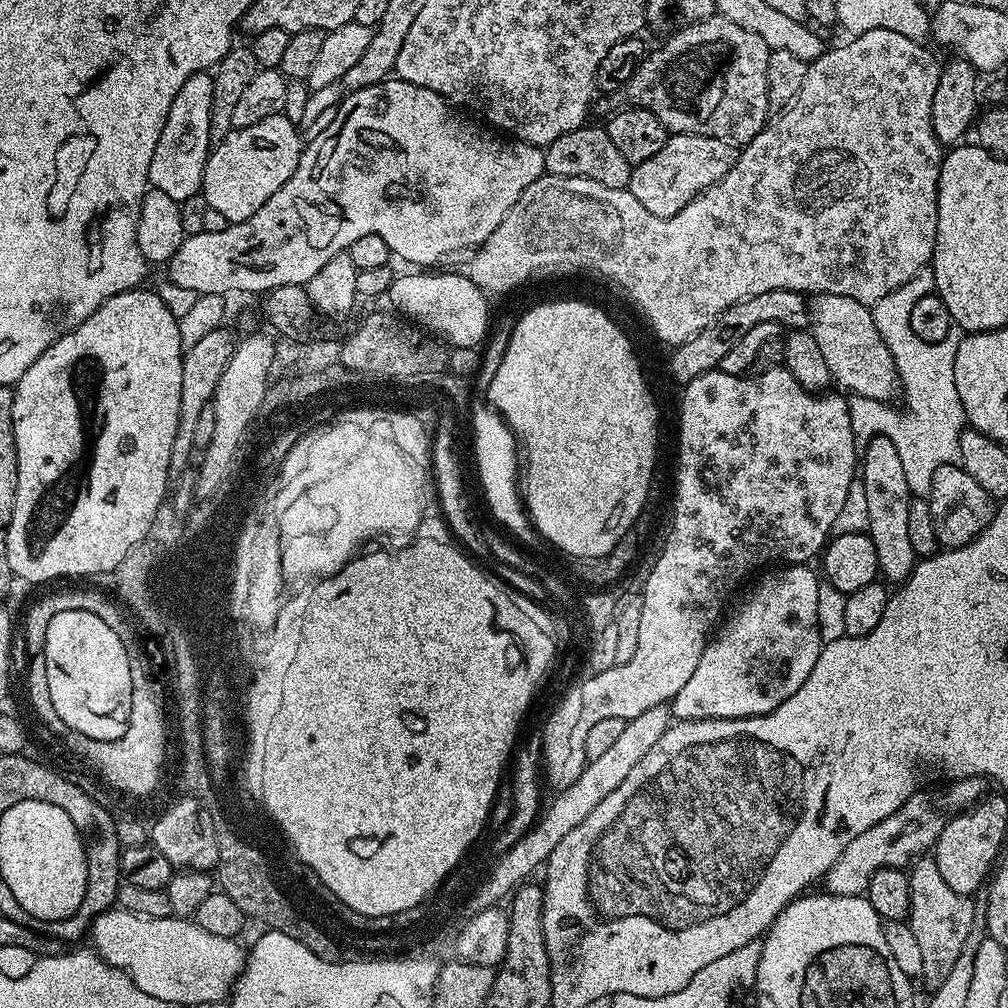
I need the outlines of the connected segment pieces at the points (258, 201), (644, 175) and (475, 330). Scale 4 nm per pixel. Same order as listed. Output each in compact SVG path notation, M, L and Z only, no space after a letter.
M282 114L262 118L260 122L254 122L252 126L233 128L226 134L226 138L222 138L222 142L218 142L208 153L208 161L204 167L202 195L206 198L208 206L218 210L218 214L223 214L229 224L240 224L258 210L262 210L262 206L266 206L266 202L274 198L274 194L278 194L282 186L286 186L286 182L298 166L301 151L301 129Z
M677 132L669 135L668 141L646 162L635 165L627 189L650 210L650 214L673 216L678 214L698 194L714 186L734 166L738 155L735 144L726 140L699 136L693 132Z
M412 270L409 276L397 275L387 290L386 300L393 304L391 307L401 317L435 334L452 348L476 348L483 345L490 332L489 297L470 277L459 271L432 272L436 271Z

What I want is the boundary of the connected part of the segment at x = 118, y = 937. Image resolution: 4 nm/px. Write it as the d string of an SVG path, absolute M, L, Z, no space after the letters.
M109 910L101 913L91 924L91 938L96 943L94 948L100 959L105 960L111 968L126 973L138 990L150 994L150 998L162 998L162 1002L174 1002L178 1006L198 1006L202 1002L219 1005L223 996L225 999L235 988L246 959L245 949L240 949L236 940L218 938L218 934L206 934L206 930L202 930L191 919L173 915L146 918L123 910Z

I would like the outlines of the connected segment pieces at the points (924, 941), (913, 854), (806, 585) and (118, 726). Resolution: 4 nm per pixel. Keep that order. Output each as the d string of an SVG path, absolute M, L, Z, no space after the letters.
M920 858L911 865L908 872L910 894L910 910L907 923L914 930L914 939L918 942L918 951L922 954L922 980L935 990L946 982L966 938L978 920L977 901L970 896L958 894L958 890L950 890L946 878L938 870L935 859Z
M971 776L945 783L943 787L929 786L923 792L914 793L902 806L898 806L898 810L894 810L894 814L890 814L890 818L882 818L882 822L870 826L870 830L866 830L866 834L858 834L858 838L854 838L854 842L850 842L850 846L846 846L846 850L842 850L842 854L836 859L834 866L830 866L828 873L822 877L823 891L830 896L864 896L867 893L870 878L878 870L904 868L911 865L913 861L927 853L924 852L927 848L929 851L935 845L942 830L946 830L948 823L959 812L964 812L982 799L986 792L984 784L986 785L985 777Z
M789 564L787 566L777 567L769 576L764 576L760 580L760 585L752 592L752 597L737 610L736 616L732 616L728 621L723 621L722 627L709 639L707 646L702 650L702 658L698 658L698 670L694 670L694 674L690 674L690 678L686 682L686 686L682 686L682 690L678 690L678 694L670 702L670 712L677 721L682 720L737 720L738 718L746 718L747 716L764 716L767 712L773 712L778 706L782 706L782 702L786 702L786 698L790 698L790 694L794 694L798 690L798 686L802 686L802 682L806 682L806 678L810 674L810 670L814 670L814 662L818 662L818 654L822 647L820 621L818 616L818 590L822 585L821 577L808 564Z
M64 610L64 616L54 614L46 626L42 655L53 708L65 720L66 726L95 740L117 740L126 734L132 701L130 658L126 654L126 646L122 646L122 638L110 630L106 620L86 610Z

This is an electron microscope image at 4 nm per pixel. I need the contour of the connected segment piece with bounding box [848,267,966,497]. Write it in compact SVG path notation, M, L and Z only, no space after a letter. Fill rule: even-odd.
M926 267L910 278L910 282L898 286L898 290L871 305L874 326L878 326L878 334L882 334L882 342L886 342L886 350L890 350L894 358L908 413L896 416L891 408L893 405L882 400L861 396L852 396L848 400L850 426L857 441L871 442L878 436L890 438L898 449L898 458L902 458L902 470L906 470L906 482L913 497L927 497L938 466L959 461L960 435L966 427L962 398L958 398L958 390L954 386L954 354L958 350L958 342L964 339L966 333L954 326L942 342L927 344L914 334L914 330L910 330L910 310L914 310L914 302L929 295L935 286L932 269Z

